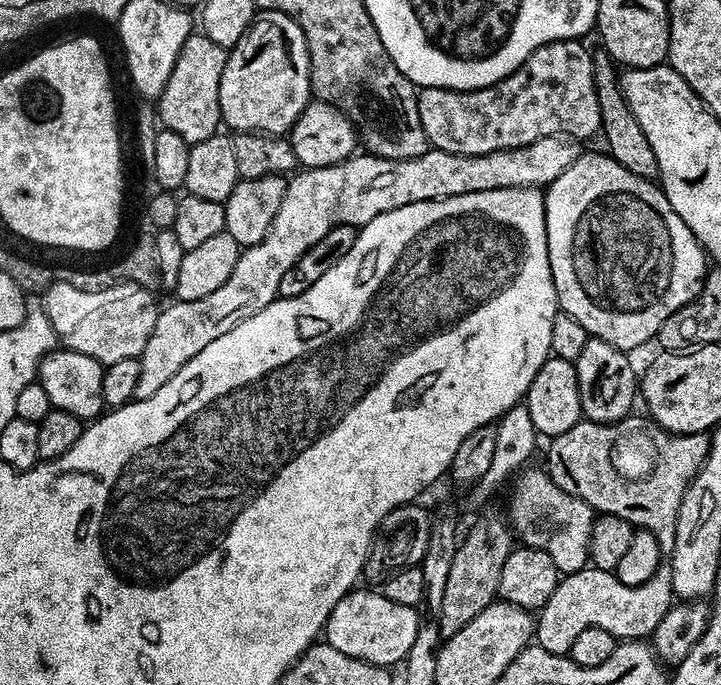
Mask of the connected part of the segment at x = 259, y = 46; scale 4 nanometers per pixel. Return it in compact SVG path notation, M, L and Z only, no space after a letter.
M261 11L242 34L242 38L228 52L228 61L222 70L218 90L220 118L229 124L233 133L259 132L266 136L284 136L291 133L296 119L313 99L312 63L306 46L304 31L285 12Z

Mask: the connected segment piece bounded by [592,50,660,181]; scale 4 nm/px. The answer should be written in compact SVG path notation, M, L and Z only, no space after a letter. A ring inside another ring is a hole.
M600 50L593 55L592 69L594 70L594 86L598 94L602 137L604 136L605 142L608 143L607 155L613 156L618 163L626 166L626 170L630 170L630 174L638 174L638 178L655 181L660 175L658 158L654 158L654 150L650 150L650 142L647 140L646 134L642 134L642 126L638 126L638 118L634 118L634 114L622 94L617 65L607 52Z

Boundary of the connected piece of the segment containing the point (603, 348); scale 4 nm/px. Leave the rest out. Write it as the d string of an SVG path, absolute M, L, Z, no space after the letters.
M589 338L582 354L574 361L576 373L578 374L578 394L580 395L580 410L587 419L599 424L614 424L624 419L633 411L632 403L638 400L638 372L632 369L629 353L623 352L621 348L610 346L610 342Z

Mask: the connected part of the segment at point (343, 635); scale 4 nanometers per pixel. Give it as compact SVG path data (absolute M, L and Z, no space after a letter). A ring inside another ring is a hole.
M360 591L349 592L340 599L338 606L334 606L323 630L326 642L334 646L334 650L342 650L342 654L350 654L371 664L399 665L414 646L414 634L418 634L421 613L410 606L398 606L398 602L390 602L383 591Z

